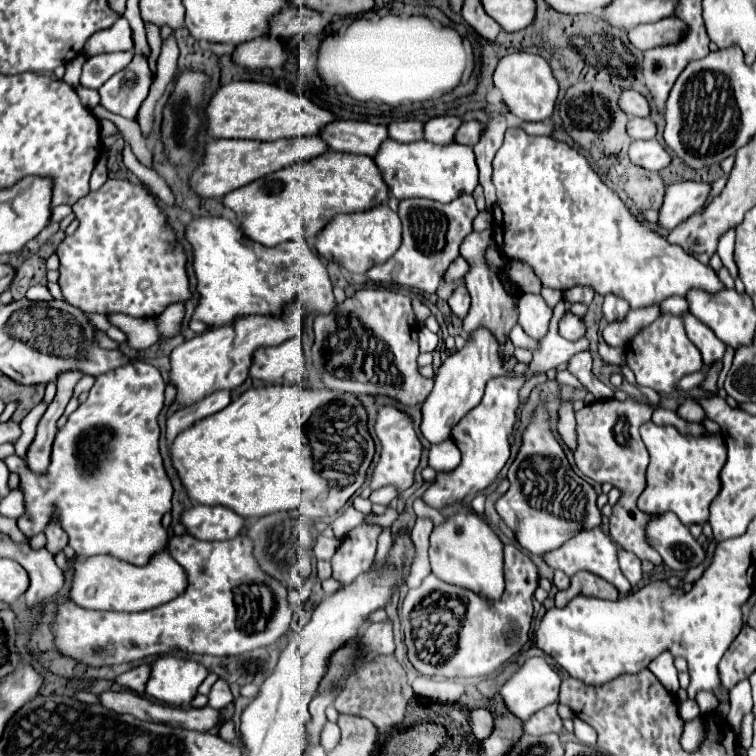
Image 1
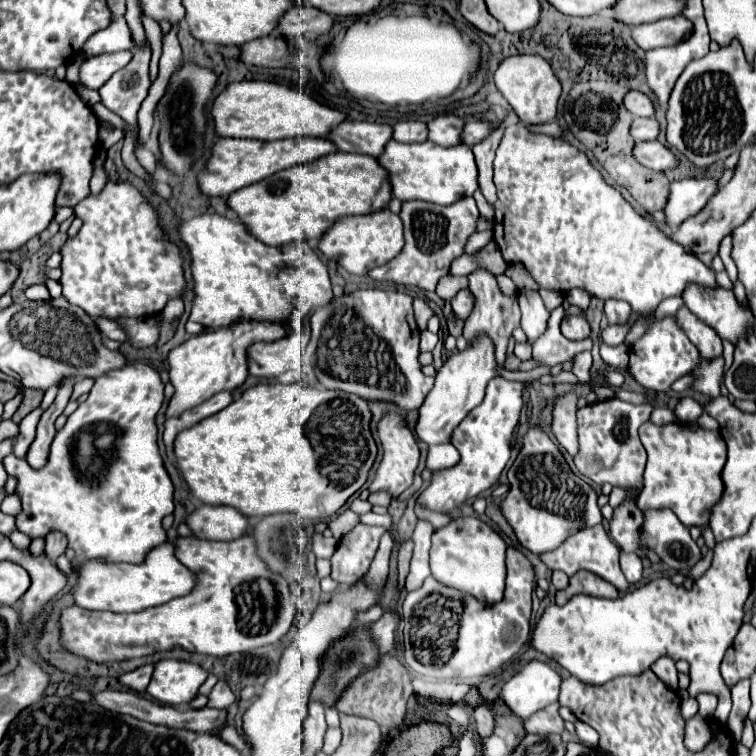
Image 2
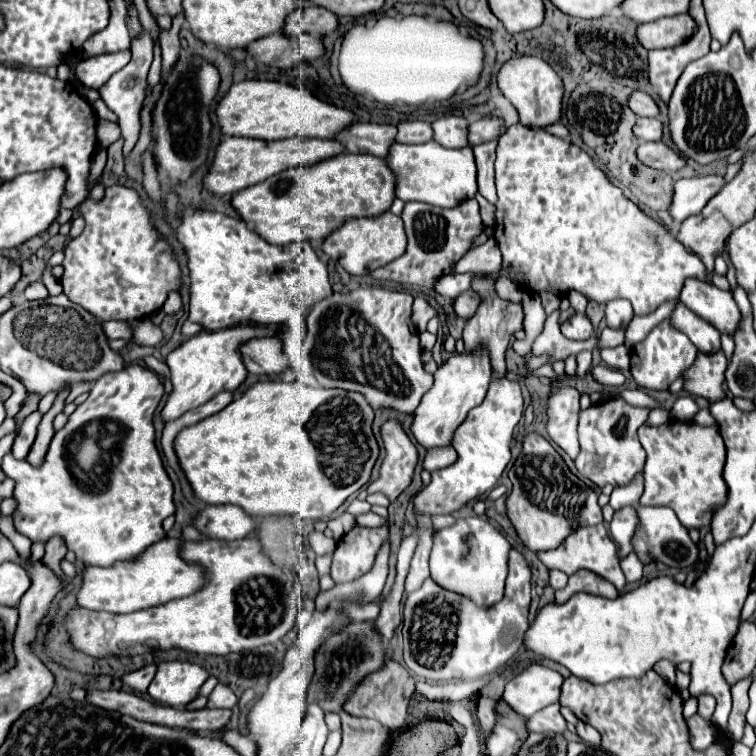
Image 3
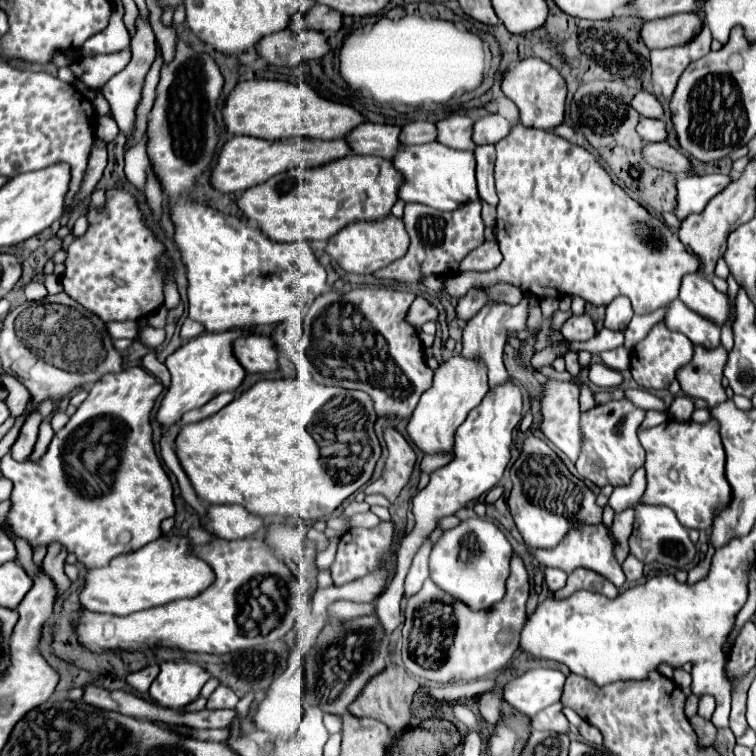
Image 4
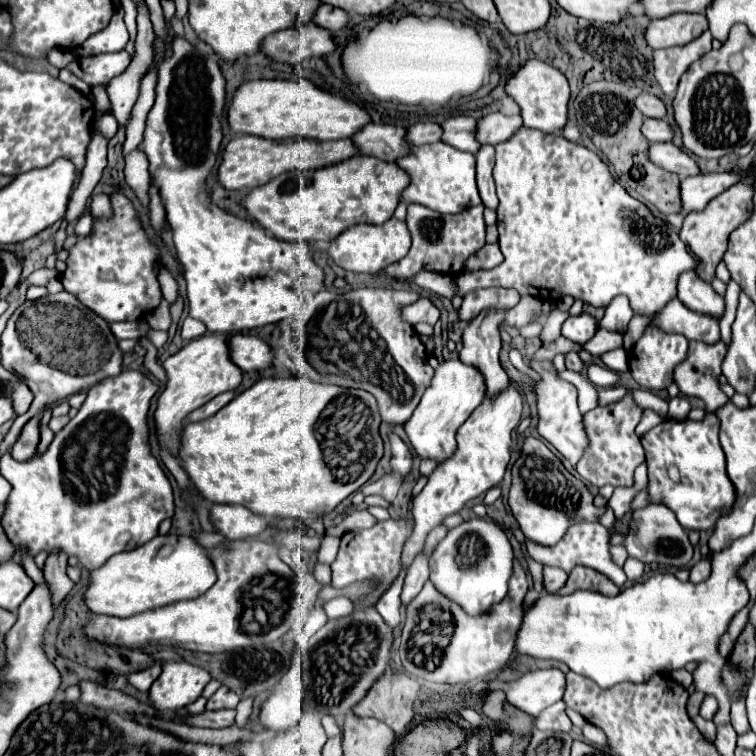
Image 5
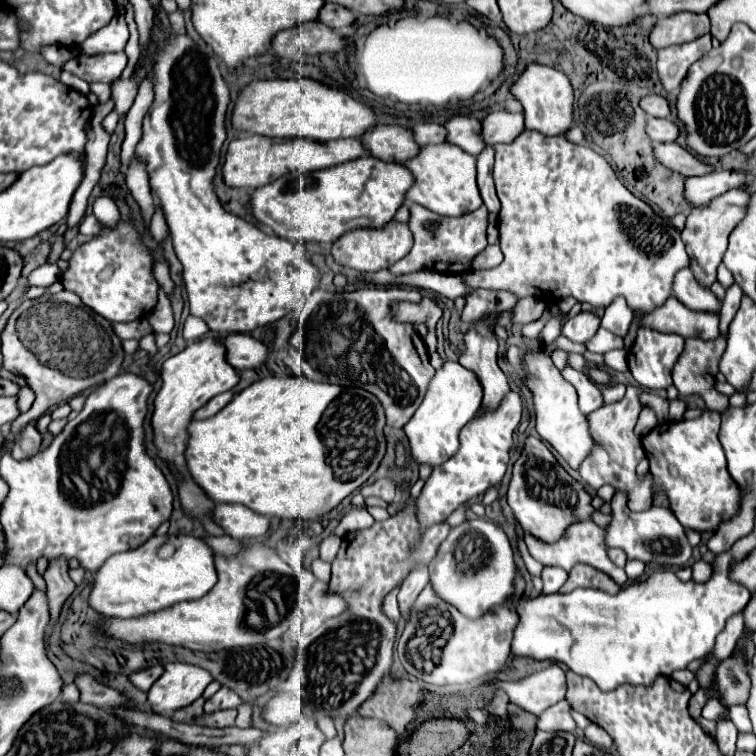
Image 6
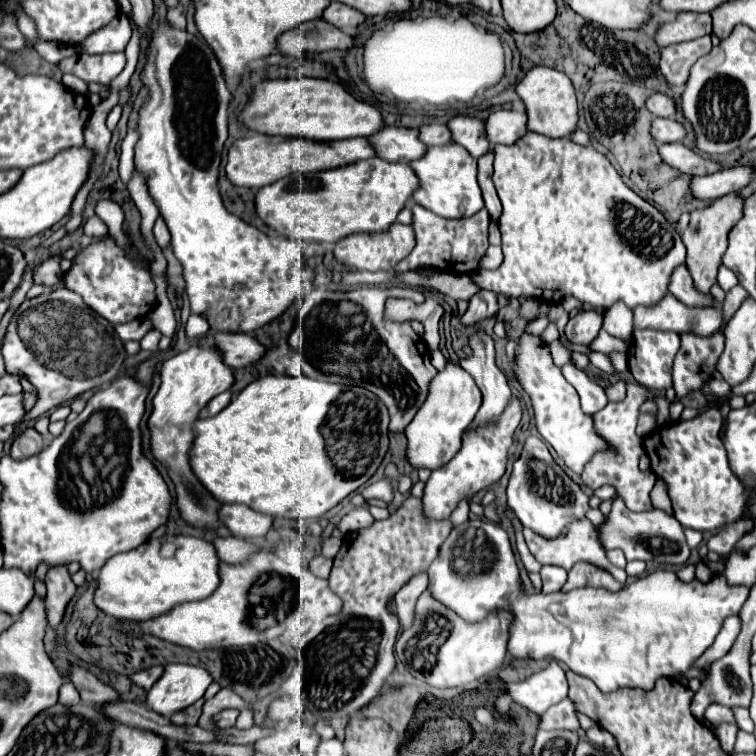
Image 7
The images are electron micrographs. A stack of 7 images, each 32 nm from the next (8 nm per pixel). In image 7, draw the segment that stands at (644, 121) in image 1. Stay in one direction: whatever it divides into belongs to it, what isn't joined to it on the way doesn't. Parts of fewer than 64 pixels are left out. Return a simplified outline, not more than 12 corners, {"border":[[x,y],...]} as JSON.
{"border":[[670,118],[652,120],[656,142],[682,142],[686,128]]}

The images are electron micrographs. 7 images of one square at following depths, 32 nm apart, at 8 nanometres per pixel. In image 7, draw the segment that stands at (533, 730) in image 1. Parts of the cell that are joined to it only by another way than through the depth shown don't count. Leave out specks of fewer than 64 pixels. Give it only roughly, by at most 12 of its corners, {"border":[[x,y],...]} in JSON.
{"border":[[570,698],[540,716],[540,728],[578,730],[576,704]]}

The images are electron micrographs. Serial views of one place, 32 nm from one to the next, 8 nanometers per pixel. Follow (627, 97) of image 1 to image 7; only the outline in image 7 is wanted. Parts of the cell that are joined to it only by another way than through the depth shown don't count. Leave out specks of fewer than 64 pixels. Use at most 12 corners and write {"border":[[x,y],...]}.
{"border":[[652,94],[648,110],[654,116],[674,118],[678,112],[674,98]]}

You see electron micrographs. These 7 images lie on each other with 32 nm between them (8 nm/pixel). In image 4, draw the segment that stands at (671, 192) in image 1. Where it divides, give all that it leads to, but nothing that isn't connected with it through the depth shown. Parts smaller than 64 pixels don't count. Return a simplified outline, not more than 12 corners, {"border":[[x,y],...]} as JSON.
{"border":[[728,174],[680,178],[676,216],[706,208],[732,178]]}

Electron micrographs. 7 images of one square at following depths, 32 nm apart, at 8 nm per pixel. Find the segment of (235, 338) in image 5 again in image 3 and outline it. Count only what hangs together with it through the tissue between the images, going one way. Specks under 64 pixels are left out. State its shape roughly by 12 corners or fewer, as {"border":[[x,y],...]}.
{"border":[[278,338],[240,344],[250,374],[280,374],[288,362]]}

